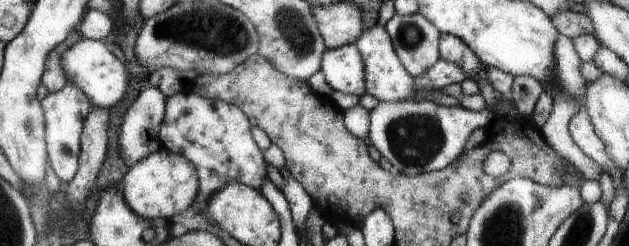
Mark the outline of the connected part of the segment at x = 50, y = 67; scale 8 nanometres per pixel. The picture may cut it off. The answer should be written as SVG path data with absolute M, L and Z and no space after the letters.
M76 27L60 45L56 45L56 47L48 53L41 82L49 92L60 91L60 89L66 85L66 77L64 77L66 73L64 73L64 69L62 69L62 65L60 65L62 53L64 53L68 47L72 47L74 43L78 43L82 37L83 35L78 31L78 27Z

